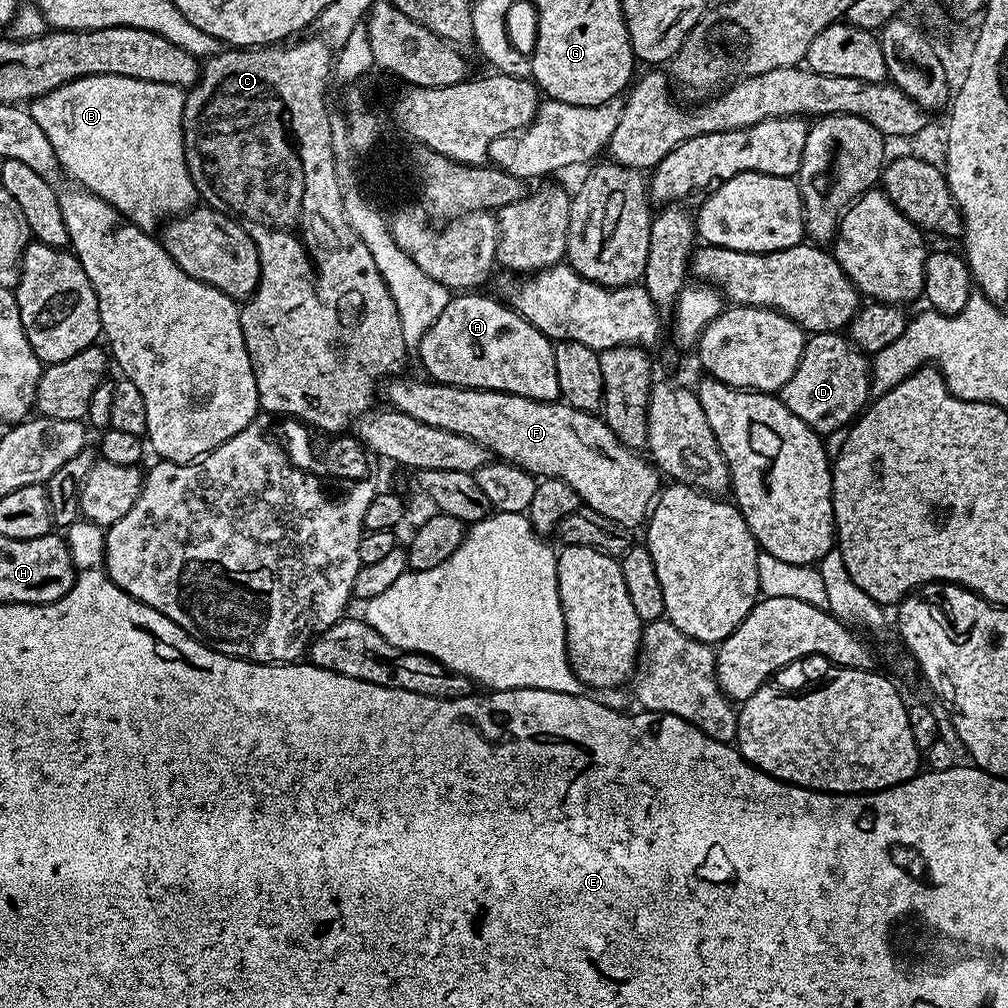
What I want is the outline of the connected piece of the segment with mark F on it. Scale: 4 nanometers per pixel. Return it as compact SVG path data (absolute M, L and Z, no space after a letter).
M427 383L390 385L388 400L392 404L389 405L397 412L410 414L410 418L419 424L473 436L487 444L489 449L496 451L497 448L504 455L501 457L521 464L539 477L566 481L574 486L587 507L598 510L598 514L606 514L606 518L614 518L614 522L622 522L622 526L635 529L636 524L643 525L647 521L650 509L657 503L662 491L661 473L647 455L641 454L631 444L623 444L599 415L592 416L591 411L583 412L563 402L531 400L528 396L490 392L482 388L455 388L453 384Z

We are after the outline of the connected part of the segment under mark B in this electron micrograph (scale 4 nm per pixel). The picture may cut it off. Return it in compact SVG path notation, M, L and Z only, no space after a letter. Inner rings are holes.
M88 76L80 77L74 81L68 81L55 88L53 92L48 92L45 96L40 96L31 101L30 111L34 122L42 126L46 138L50 140L52 152L56 156L57 165L62 169L63 175L69 181L75 182L88 192L92 192L98 198L105 200L110 206L114 206L120 211L121 217L129 224L136 224L145 230L152 230L156 223L175 218L191 209L197 203L196 187L188 173L186 158L184 157L184 131L182 130L182 118L184 117L184 97L185 89L178 86L170 86L162 82L142 81L138 78L128 78L120 76Z

